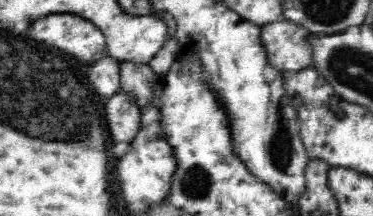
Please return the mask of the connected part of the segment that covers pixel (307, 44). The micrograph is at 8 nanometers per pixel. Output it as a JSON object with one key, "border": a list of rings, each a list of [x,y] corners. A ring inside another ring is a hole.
{"border":[[[282,18],[262,25],[261,43],[267,47],[271,63],[285,73],[292,73],[313,64],[312,32],[301,23]]]}

